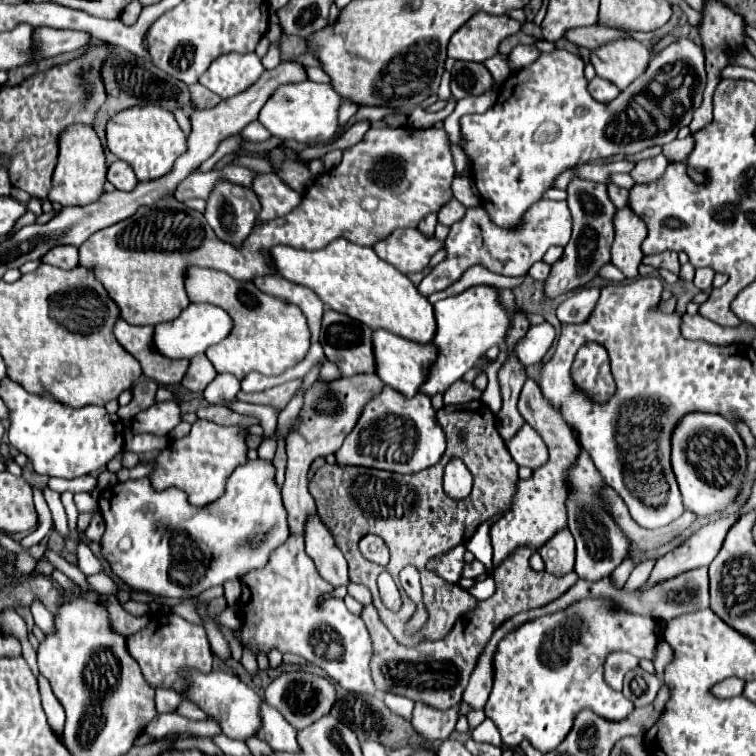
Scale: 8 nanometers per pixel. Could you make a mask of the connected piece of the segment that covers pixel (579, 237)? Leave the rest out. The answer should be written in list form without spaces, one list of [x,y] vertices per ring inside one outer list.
[[[573,176],[567,186],[567,204],[573,216],[573,236],[571,236],[571,242],[565,246],[563,256],[551,266],[551,274],[545,280],[547,300],[553,300],[575,288],[587,286],[593,278],[597,278],[601,266],[611,262],[609,250],[615,236],[611,216],[615,214],[615,206],[611,204],[607,196],[607,186]]]

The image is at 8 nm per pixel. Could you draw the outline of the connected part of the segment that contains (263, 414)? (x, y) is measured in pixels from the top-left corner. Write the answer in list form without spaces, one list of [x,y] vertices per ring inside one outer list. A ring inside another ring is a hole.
[[[229,402],[227,408],[231,408],[233,412],[239,414],[249,414],[249,416],[257,416],[261,420],[261,426],[265,436],[272,436],[277,425],[277,410],[273,410],[271,406],[255,406],[255,404],[245,404],[245,402]]]

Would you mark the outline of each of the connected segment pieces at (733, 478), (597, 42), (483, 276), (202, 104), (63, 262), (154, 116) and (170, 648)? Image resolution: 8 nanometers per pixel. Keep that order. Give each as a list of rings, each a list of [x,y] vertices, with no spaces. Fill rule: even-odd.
[[[689,412],[671,432],[671,466],[683,504],[697,516],[725,510],[737,496],[747,470],[747,454],[735,426],[721,414]]]
[[[595,24],[595,26],[585,26],[585,28],[571,28],[565,32],[565,38],[571,42],[571,44],[577,44],[577,46],[585,46],[589,50],[601,46],[603,42],[609,42],[609,40],[615,40],[615,38],[625,38],[627,34],[625,32],[619,32],[615,28],[609,28],[609,26],[601,26],[601,24]]]
[[[473,266],[469,268],[451,288],[439,292],[439,294],[433,294],[431,298],[427,298],[431,304],[435,304],[437,300],[443,300],[443,298],[449,298],[453,294],[461,294],[463,290],[471,288],[471,286],[481,286],[481,284],[491,284],[491,286],[499,286],[499,288],[515,288],[521,284],[523,278],[505,278],[505,276],[499,276],[499,274],[493,274],[489,272],[487,268],[483,266]]]
[[[191,84],[189,88],[191,88],[189,90],[191,92],[191,100],[199,108],[211,108],[211,106],[217,106],[217,102],[221,102],[221,98],[217,94],[213,94],[211,90],[207,90],[201,84]]]
[[[63,246],[63,248],[51,248],[51,252],[47,252],[41,262],[63,268],[63,270],[71,270],[77,266],[77,248],[71,246]]]
[[[131,106],[125,112],[117,112],[105,126],[107,148],[125,160],[139,180],[151,180],[153,176],[165,176],[175,162],[175,156],[187,146],[187,136],[179,128],[175,116],[161,106]]]
[[[157,614],[149,624],[127,638],[127,652],[137,660],[147,682],[155,688],[167,686],[177,692],[183,690],[183,678],[179,676],[181,668],[197,668],[201,672],[211,672],[211,646],[203,626],[191,624],[177,614]]]

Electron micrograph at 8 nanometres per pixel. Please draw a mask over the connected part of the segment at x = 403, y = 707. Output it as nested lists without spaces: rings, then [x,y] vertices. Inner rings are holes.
[[[385,694],[385,704],[391,712],[399,714],[405,720],[411,720],[411,712],[413,712],[415,704],[409,698],[403,698],[403,696],[397,696],[397,694]]]

